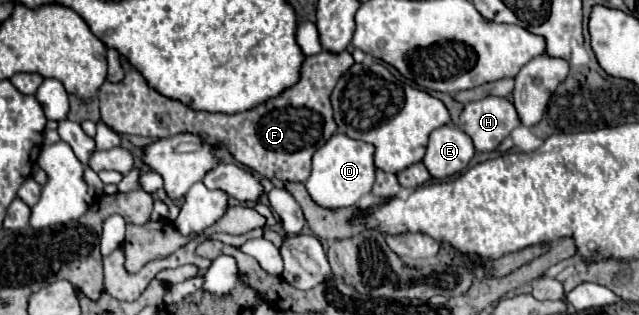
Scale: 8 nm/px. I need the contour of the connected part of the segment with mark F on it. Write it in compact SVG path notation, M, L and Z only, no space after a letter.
M320 52L316 56L308 56L302 66L302 78L296 86L248 112L230 116L192 110L182 102L170 100L148 88L140 72L128 70L122 82L104 82L100 88L100 116L106 126L120 134L136 134L146 138L168 138L182 132L206 134L208 138L228 146L240 164L264 178L304 182L310 176L312 154L318 150L318 142L322 146L336 134L338 126L334 124L330 92L352 64L354 60L350 52Z

